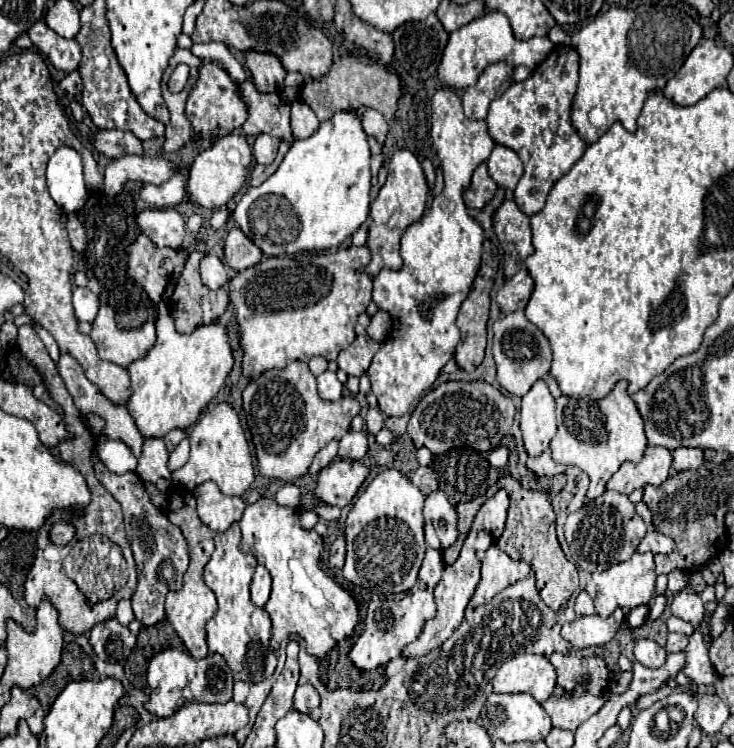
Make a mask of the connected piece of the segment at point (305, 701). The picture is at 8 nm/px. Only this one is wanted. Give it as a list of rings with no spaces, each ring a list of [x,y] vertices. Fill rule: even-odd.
[[[300,683],[294,693],[294,709],[310,715],[318,709],[318,705],[320,705],[320,697],[314,691],[314,687],[310,683]]]

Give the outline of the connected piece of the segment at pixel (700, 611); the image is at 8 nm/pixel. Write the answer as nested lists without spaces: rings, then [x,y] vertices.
[[[680,591],[678,595],[674,595],[670,609],[674,617],[680,617],[682,621],[690,621],[694,625],[698,625],[704,617],[704,603],[696,593]]]

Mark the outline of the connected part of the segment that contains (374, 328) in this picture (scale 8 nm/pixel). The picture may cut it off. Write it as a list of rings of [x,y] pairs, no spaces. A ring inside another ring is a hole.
[[[378,311],[370,325],[368,325],[368,335],[374,339],[374,341],[384,341],[386,339],[386,333],[390,331],[392,327],[392,321],[390,321],[390,315],[386,311]]]

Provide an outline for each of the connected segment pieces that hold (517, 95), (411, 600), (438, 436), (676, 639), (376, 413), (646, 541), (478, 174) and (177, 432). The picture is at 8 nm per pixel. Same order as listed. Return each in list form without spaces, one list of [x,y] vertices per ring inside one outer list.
[[[556,47],[526,81],[512,83],[508,91],[490,103],[486,117],[488,135],[514,149],[524,163],[524,175],[514,189],[514,203],[526,213],[538,213],[552,185],[570,171],[586,151],[586,143],[570,123],[570,105],[578,85],[578,53],[574,47]]]
[[[414,587],[400,601],[372,597],[368,605],[368,615],[364,619],[364,631],[350,651],[352,663],[362,671],[370,671],[380,665],[386,665],[390,659],[396,659],[402,653],[402,649],[422,633],[424,623],[434,615],[436,615],[434,597],[424,587]]]
[[[448,381],[426,393],[420,403],[416,405],[408,427],[406,427],[406,437],[412,439],[414,447],[420,449],[422,445],[436,455],[446,453],[452,447],[460,445],[464,447],[468,443],[468,435],[472,431],[472,445],[470,447],[476,451],[490,451],[496,449],[502,437],[508,433],[512,421],[514,421],[514,403],[510,397],[502,395],[498,389],[494,389],[488,383],[456,383]]]
[[[668,633],[668,639],[666,639],[666,651],[668,653],[678,653],[678,651],[684,651],[688,645],[688,639],[680,633]]]
[[[370,409],[366,415],[366,431],[370,435],[376,435],[382,427],[384,427],[384,419],[382,419],[380,409]]]
[[[650,529],[648,533],[646,533],[646,537],[640,541],[640,545],[638,545],[638,551],[640,553],[672,553],[674,551],[674,539],[670,539],[668,535],[662,535],[662,533],[658,533],[658,531],[654,531],[654,529]]]
[[[480,163],[472,175],[470,187],[464,191],[464,203],[466,203],[466,207],[472,207],[478,211],[484,207],[486,201],[490,201],[494,197],[494,193],[496,193],[496,183],[488,175],[486,163]]]
[[[174,429],[174,431],[170,431],[168,435],[164,435],[164,443],[166,443],[168,451],[174,451],[176,445],[178,445],[184,437],[186,437],[186,433],[184,433],[182,429]]]

